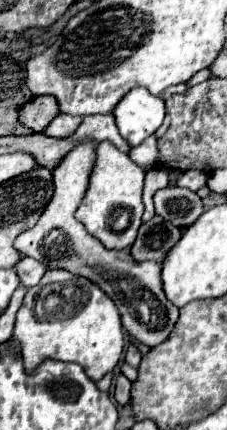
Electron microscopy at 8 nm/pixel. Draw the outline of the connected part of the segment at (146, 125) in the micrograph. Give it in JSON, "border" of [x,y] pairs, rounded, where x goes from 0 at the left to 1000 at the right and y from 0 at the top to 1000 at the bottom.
{"border":[[[599,205],[529,233],[502,270],[537,321],[590,344],[714,293],[731,247],[705,223],[678,223],[634,205]]]}

